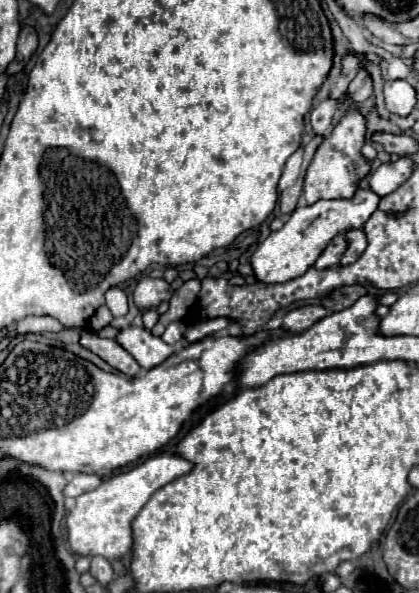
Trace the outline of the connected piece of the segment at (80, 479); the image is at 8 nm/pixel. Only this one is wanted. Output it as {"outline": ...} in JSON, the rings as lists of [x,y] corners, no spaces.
{"outline":[[[75,474],[73,480],[65,486],[63,494],[65,498],[77,498],[83,492],[95,490],[101,484],[101,478],[97,474]]]}

